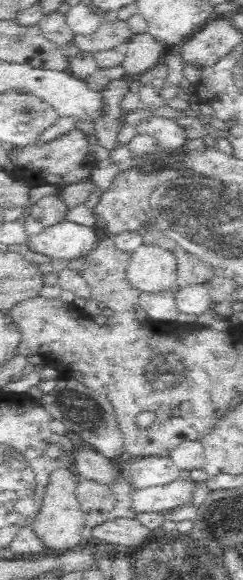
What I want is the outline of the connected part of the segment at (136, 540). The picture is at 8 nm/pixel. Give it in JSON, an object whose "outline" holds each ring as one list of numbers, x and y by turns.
{"outline":[[133,515,130,518,108,520,106,524,100,524,87,531,87,534,93,534,94,537,105,542,117,546,132,546,132,548,149,540,153,533,154,530,142,523,142,519]]}

